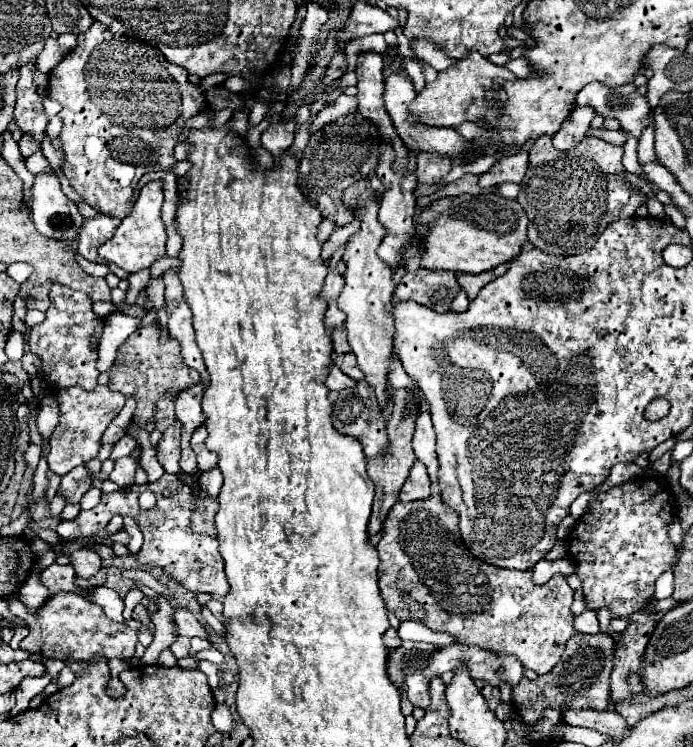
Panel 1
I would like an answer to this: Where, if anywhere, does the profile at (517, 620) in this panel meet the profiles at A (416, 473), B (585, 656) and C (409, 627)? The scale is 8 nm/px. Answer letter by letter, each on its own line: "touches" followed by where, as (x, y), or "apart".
A: touches (414, 500)
B: touches (560, 657)
C: touches (441, 631)

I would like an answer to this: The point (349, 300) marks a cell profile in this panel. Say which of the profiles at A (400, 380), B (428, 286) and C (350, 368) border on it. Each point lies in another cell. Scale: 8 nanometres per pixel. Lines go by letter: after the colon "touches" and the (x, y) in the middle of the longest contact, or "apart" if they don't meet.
A: touches (387, 373)
B: touches (393, 291)
C: touches (358, 364)

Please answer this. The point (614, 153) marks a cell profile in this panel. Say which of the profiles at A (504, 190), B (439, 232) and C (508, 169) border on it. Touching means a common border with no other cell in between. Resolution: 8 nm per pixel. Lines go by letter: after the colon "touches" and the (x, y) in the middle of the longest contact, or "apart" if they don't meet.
A: touches (519, 191)
B: touches (526, 216)
C: touches (528, 167)

